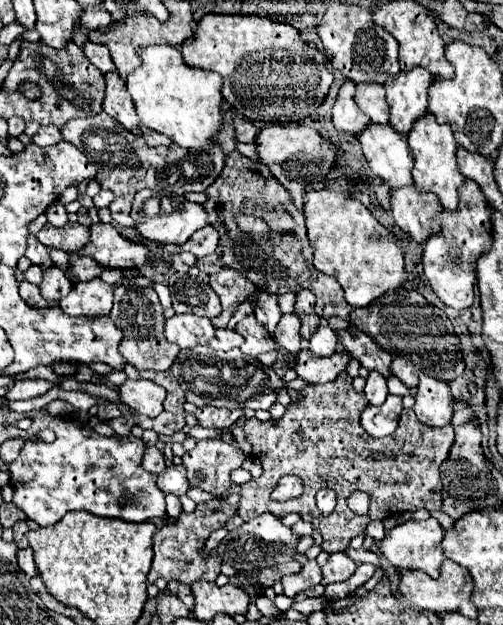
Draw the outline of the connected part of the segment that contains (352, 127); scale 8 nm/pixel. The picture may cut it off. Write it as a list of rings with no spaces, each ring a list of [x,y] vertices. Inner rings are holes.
[[[346,81],[340,87],[340,93],[332,107],[332,121],[334,121],[336,129],[358,135],[370,123],[370,119],[358,109],[358,105],[354,101],[354,93],[356,93],[354,81]]]

